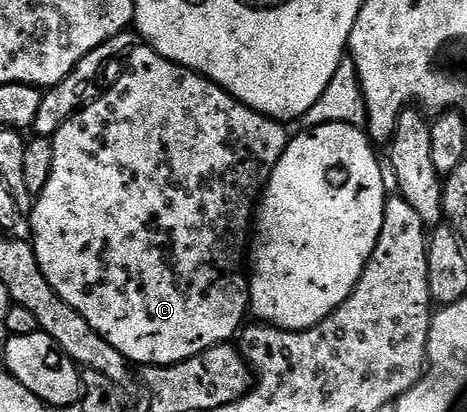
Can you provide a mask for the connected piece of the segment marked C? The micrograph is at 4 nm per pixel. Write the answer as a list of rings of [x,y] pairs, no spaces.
[[[138,44],[130,50],[128,54],[130,63],[126,66],[126,71],[119,76],[114,82],[114,87],[111,90],[103,89],[97,99],[87,103],[77,113],[71,115],[68,121],[55,132],[52,139],[54,151],[52,152],[52,176],[48,176],[48,184],[44,184],[44,192],[37,195],[33,199],[32,209],[28,215],[30,221],[30,230],[34,233],[32,237],[32,245],[34,255],[40,264],[40,268],[44,272],[44,276],[48,280],[48,284],[52,284],[52,288],[60,296],[60,300],[64,300],[64,304],[68,304],[80,316],[84,316],[84,320],[88,320],[88,324],[92,324],[92,328],[104,340],[108,340],[108,344],[112,344],[112,348],[116,348],[116,352],[120,352],[126,357],[127,362],[137,364],[142,362],[143,367],[148,366],[172,366],[178,362],[184,362],[189,358],[196,357],[198,354],[204,353],[206,350],[214,346],[222,346],[231,341],[243,329],[244,323],[248,318],[250,310],[250,280],[247,271],[244,269],[244,263],[248,258],[248,243],[252,238],[252,219],[256,214],[256,207],[262,197],[262,191],[266,189],[268,180],[272,176],[272,172],[276,168],[276,164],[280,160],[280,156],[286,150],[288,141],[287,127],[283,123],[278,122],[274,118],[264,116],[260,112],[256,112],[252,108],[248,108],[242,102],[237,102],[224,88],[220,88],[214,82],[209,82],[202,74],[198,74],[195,70],[190,70],[187,66],[178,66],[172,60],[168,60],[164,56],[160,56],[156,51],[145,44]]]

